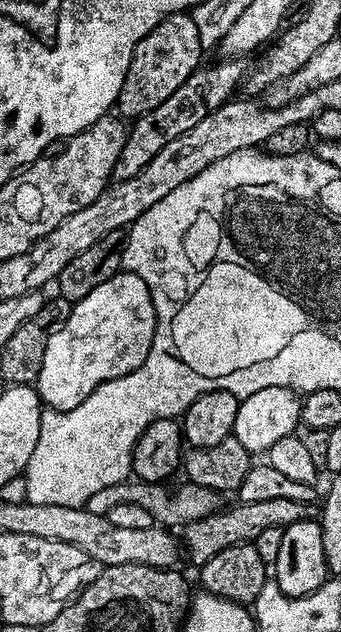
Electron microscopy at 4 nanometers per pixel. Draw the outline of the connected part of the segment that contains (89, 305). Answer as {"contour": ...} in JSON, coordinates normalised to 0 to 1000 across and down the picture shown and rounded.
{"contour":[[[355,427],[334,440],[299,446],[252,465],[229,479],[211,483],[211,495],[194,509],[164,519],[135,544],[135,557],[123,565],[123,582],[111,592],[100,612],[117,625],[120,634],[138,644],[173,652],[217,649],[290,608],[323,604],[334,598],[358,598],[358,592],[381,592],[428,573],[428,560],[440,560],[440,547],[452,541],[457,527],[457,492],[440,459],[428,446],[416,446],[408,429]]]}

